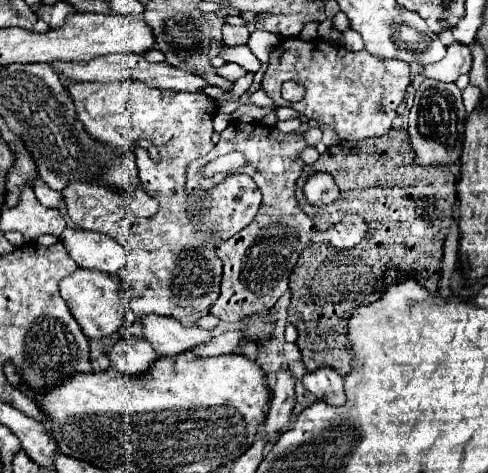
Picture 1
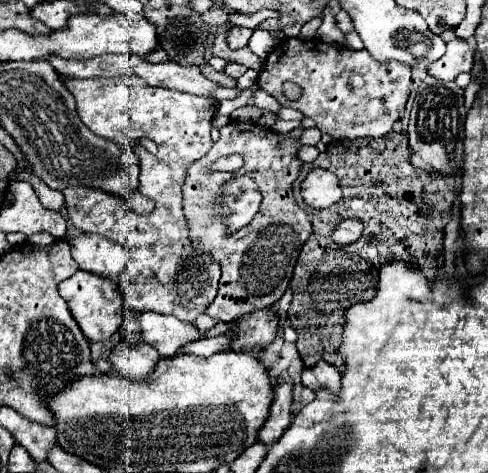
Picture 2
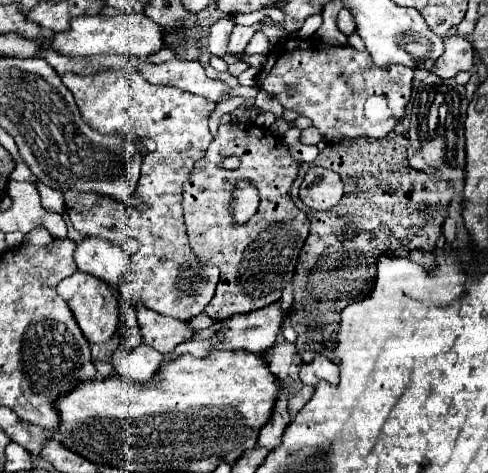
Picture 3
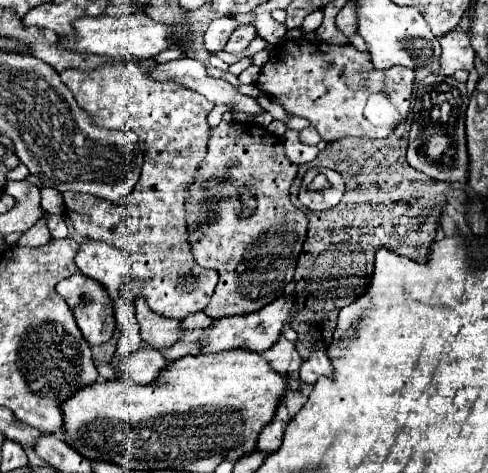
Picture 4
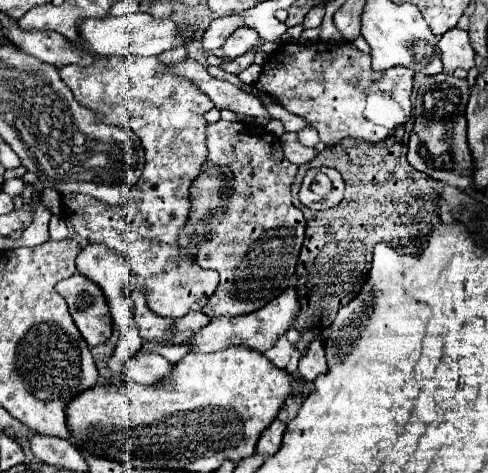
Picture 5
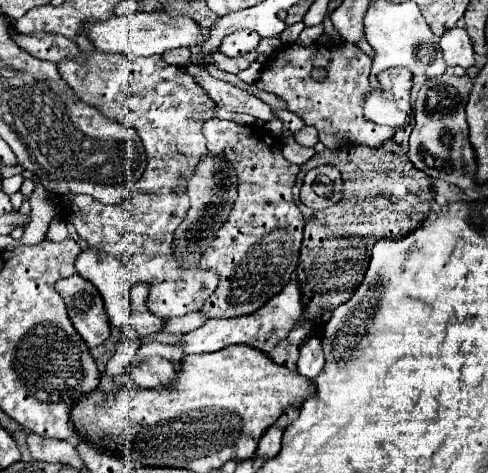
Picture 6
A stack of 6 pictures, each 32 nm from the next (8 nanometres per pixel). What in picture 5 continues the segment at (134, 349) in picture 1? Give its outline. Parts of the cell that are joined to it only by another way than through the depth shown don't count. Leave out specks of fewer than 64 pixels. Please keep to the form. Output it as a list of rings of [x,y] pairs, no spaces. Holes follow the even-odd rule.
[[[136,354],[126,364],[124,370],[132,382],[142,384],[142,386],[156,386],[158,382],[162,382],[170,376],[172,368],[174,368],[174,364],[170,364],[166,358],[162,358],[158,354]]]

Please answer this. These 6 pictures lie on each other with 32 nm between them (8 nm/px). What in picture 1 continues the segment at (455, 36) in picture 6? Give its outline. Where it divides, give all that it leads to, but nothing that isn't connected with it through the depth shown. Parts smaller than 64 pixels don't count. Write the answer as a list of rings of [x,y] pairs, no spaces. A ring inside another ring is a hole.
[[[452,42],[448,46],[446,56],[440,62],[428,64],[424,68],[424,74],[440,82],[456,82],[456,78],[460,74],[470,72],[470,68],[472,68],[472,48],[460,42]]]

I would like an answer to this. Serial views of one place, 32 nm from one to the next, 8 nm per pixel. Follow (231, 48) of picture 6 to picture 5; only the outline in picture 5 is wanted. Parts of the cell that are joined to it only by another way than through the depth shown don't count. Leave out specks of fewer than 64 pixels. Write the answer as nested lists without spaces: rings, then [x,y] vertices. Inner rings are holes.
[[[240,28],[240,30],[236,30],[232,36],[226,38],[222,50],[224,50],[224,54],[226,54],[228,58],[236,58],[236,56],[242,56],[242,54],[250,52],[258,40],[260,40],[260,36],[258,36],[256,30]]]

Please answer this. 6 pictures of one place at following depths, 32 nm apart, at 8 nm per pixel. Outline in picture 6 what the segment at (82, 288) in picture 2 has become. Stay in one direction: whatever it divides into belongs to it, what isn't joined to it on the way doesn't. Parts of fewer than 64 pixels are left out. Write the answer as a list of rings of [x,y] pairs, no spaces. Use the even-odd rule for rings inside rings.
[[[74,274],[56,282],[58,294],[64,298],[68,318],[88,348],[100,346],[110,336],[110,324],[100,294],[82,276]]]

